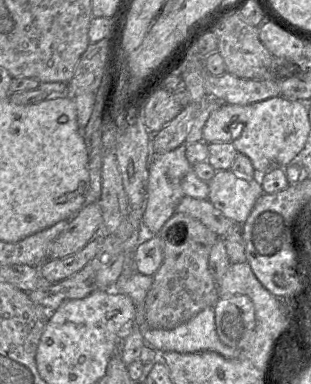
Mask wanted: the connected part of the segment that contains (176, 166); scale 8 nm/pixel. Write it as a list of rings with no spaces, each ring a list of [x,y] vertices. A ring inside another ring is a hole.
[[[184,143],[176,149],[163,154],[151,154],[143,215],[144,236],[159,235],[163,225],[176,213],[178,204],[185,196],[182,189],[182,180],[193,170],[193,166],[186,158],[187,145]]]

